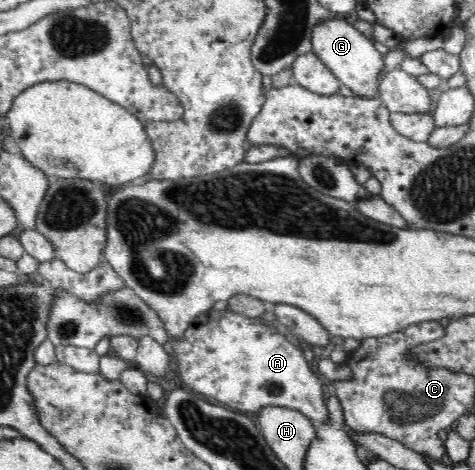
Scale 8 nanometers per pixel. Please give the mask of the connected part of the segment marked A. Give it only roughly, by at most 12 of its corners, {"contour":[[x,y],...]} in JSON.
{"contour":[[231,310],[174,341],[189,391],[329,423],[295,340]]}

